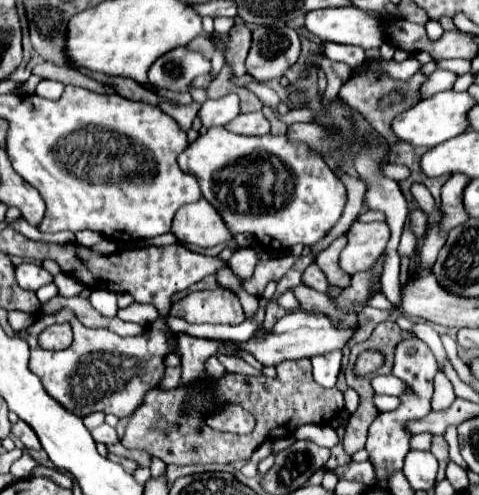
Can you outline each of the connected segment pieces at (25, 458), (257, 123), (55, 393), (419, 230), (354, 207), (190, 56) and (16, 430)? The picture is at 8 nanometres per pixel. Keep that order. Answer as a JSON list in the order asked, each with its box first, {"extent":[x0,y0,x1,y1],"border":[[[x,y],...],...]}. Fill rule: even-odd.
[{"extent":[10,448,38,479],"border":[[[24,448],[22,450],[22,457],[12,465],[12,471],[10,471],[10,473],[12,473],[16,479],[24,479],[36,465],[38,465],[38,463],[30,459],[30,455],[28,455],[28,452]]]},{"extent":[226,111,270,135],"border":[[[258,111],[258,113],[244,113],[232,119],[226,125],[228,131],[238,135],[266,135],[270,131],[270,121]]]},{"extent":[16,309,172,419],"border":[[[60,309],[58,313],[38,315],[26,331],[22,329],[16,335],[30,345],[30,369],[40,377],[48,395],[52,395],[52,399],[56,399],[62,407],[68,407],[68,411],[80,417],[102,411],[122,419],[134,413],[146,391],[160,383],[164,375],[162,359],[172,353],[172,347],[168,347],[166,341],[168,327],[162,321],[156,321],[148,329],[150,333],[140,337],[120,337],[108,329],[84,327],[72,311]],[[56,323],[70,323],[74,341],[64,351],[46,351],[38,345],[38,335]]]},{"extent":[410,209,426,237],"border":[[[416,209],[410,213],[410,219],[412,219],[412,231],[420,237],[426,231],[426,215]]]},{"extent":[312,171,366,255],"border":[[[342,171],[338,173],[338,177],[344,181],[344,185],[346,185],[346,189],[348,189],[348,205],[346,205],[346,209],[344,209],[344,213],[342,213],[342,219],[340,219],[340,221],[336,223],[336,227],[328,233],[328,237],[324,237],[320,243],[312,245],[312,253],[314,253],[314,255],[318,255],[322,249],[326,249],[336,237],[344,235],[344,233],[348,231],[348,227],[352,225],[352,221],[358,217],[360,207],[362,207],[362,197],[364,197],[364,193],[366,193],[364,183],[358,181],[358,179],[354,179],[354,177],[350,177],[350,175],[346,175],[346,173],[342,173]]]},{"extent":[148,45,212,91],"border":[[[186,45],[176,47],[168,53],[164,53],[160,59],[152,63],[148,69],[148,81],[152,85],[160,85],[168,91],[192,91],[192,89],[208,89],[212,83],[212,65],[210,59],[206,59],[200,51],[192,51]]]},{"extent":[12,421,42,451],"border":[[[18,421],[16,425],[12,425],[12,433],[24,443],[26,449],[32,449],[32,451],[40,451],[40,449],[42,449],[36,433],[34,433],[32,427],[28,427],[24,421]]]}]

